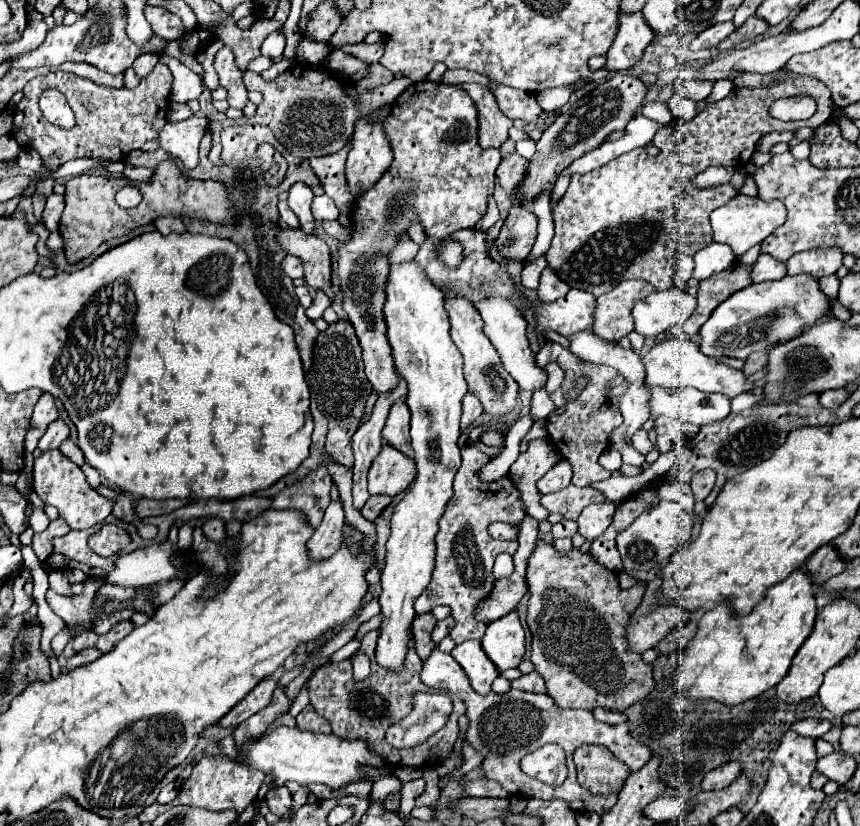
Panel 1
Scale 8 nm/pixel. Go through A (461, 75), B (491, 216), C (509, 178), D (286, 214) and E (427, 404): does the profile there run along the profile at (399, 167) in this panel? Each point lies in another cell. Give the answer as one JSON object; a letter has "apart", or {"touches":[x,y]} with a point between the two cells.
{"A":{"touches":[451,84]},"B":{"touches":[485,212]},"C":{"touches":[497,167]},"D":"apart","E":{"touches":[385,323]}}

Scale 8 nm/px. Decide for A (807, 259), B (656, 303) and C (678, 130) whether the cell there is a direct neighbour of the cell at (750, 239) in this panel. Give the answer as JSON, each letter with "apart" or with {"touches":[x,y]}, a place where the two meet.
{"A":"apart","B":"apart","C":{"touches":[713,210]}}

